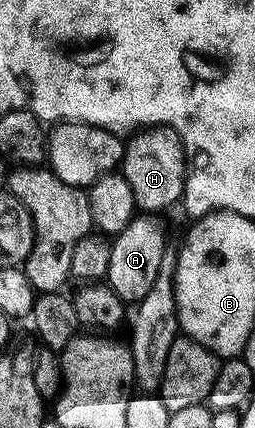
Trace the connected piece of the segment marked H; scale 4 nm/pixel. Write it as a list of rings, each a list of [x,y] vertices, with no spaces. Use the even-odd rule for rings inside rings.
[[[150,125],[134,132],[125,141],[125,154],[119,171],[131,186],[131,195],[138,210],[157,211],[153,209],[169,209],[176,201],[178,204],[185,191],[187,176],[185,148],[179,135],[166,125]]]

